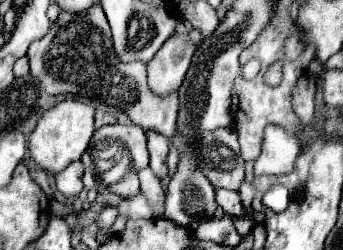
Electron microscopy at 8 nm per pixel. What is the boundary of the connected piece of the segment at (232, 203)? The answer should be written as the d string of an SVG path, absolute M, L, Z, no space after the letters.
M219 188L219 190L215 190L215 202L217 202L217 206L221 206L223 212L229 214L229 216L241 216L241 214L243 214L243 206L241 206L239 192Z

